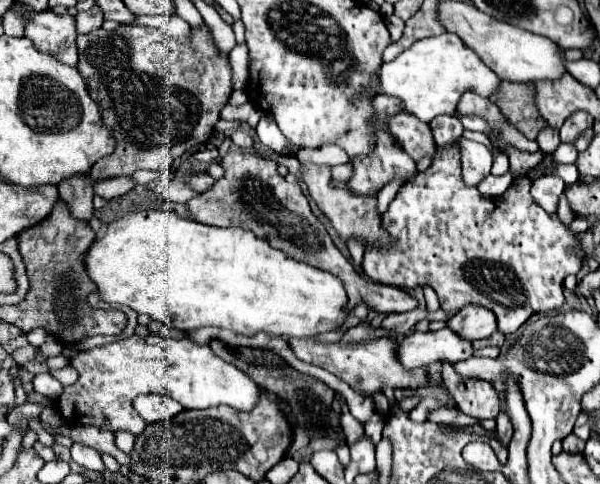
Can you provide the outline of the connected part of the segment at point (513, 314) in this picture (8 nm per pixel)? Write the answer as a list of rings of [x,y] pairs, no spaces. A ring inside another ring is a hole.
[[[458,146],[438,148],[432,166],[418,172],[398,190],[396,198],[384,212],[382,222],[394,238],[394,248],[372,246],[365,249],[362,268],[370,280],[408,290],[430,285],[438,294],[440,308],[448,312],[460,310],[468,304],[490,308],[498,318],[498,330],[502,334],[516,332],[532,314],[560,310],[566,302],[564,278],[577,275],[582,268],[582,258],[578,254],[582,242],[578,234],[572,232],[570,226],[562,224],[558,214],[548,214],[544,208],[532,202],[528,176],[516,178],[504,196],[480,196],[478,188],[464,184]]]

